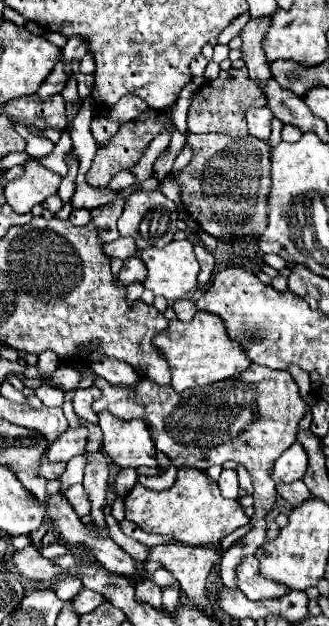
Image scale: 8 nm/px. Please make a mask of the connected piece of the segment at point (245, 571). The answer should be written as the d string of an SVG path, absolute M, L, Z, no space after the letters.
M244 556L236 568L236 574L238 574L238 590L242 590L250 600L280 598L290 592L290 588L284 588L284 584L264 580L264 576L260 576L260 570L256 570L254 556Z

